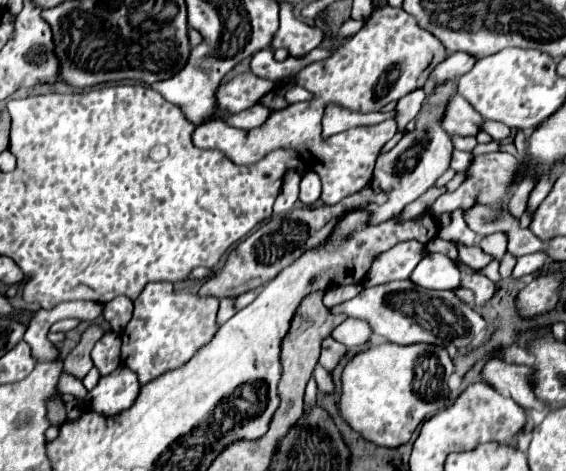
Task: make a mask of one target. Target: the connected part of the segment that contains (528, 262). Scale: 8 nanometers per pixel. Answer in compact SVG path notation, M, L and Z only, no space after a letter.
M532 253L532 255L524 255L517 258L516 267L512 271L514 279L522 279L526 275L532 275L534 271L538 271L544 263L548 261L546 253Z

